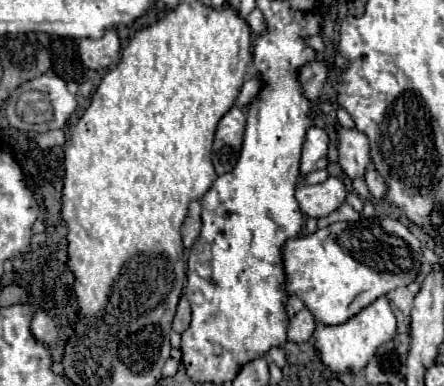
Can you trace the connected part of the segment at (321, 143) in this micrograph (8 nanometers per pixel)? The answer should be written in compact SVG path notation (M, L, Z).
M310 127L302 147L300 173L308 175L312 171L326 169L326 167L328 167L328 135L320 127Z

